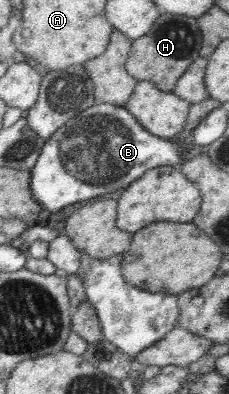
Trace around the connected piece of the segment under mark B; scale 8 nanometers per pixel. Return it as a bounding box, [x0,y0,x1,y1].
[30,102,187,215]

